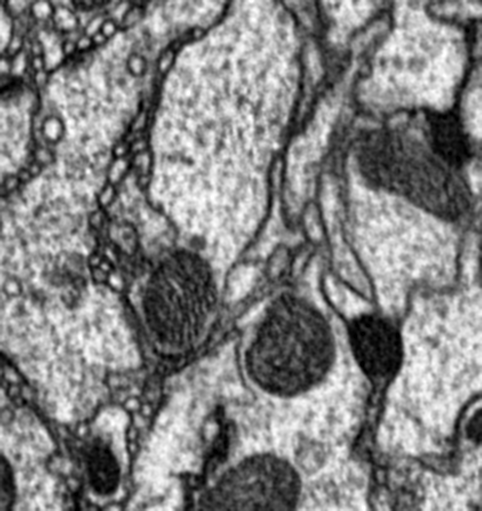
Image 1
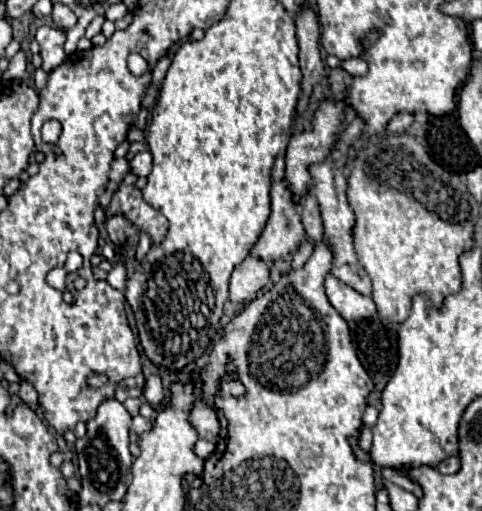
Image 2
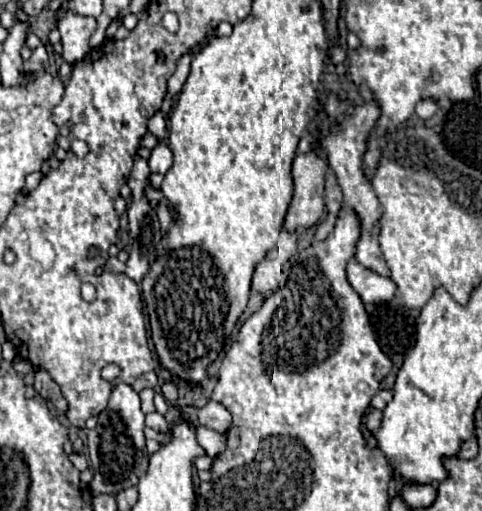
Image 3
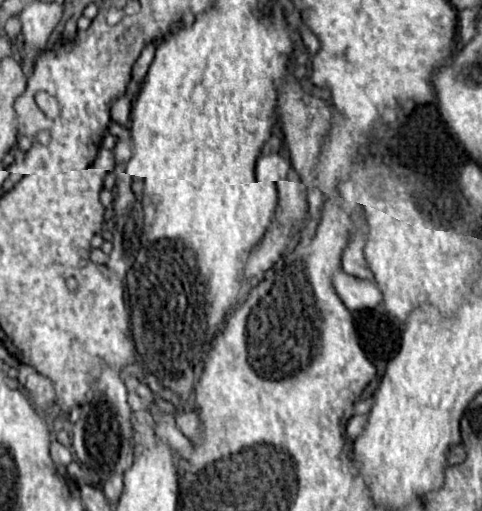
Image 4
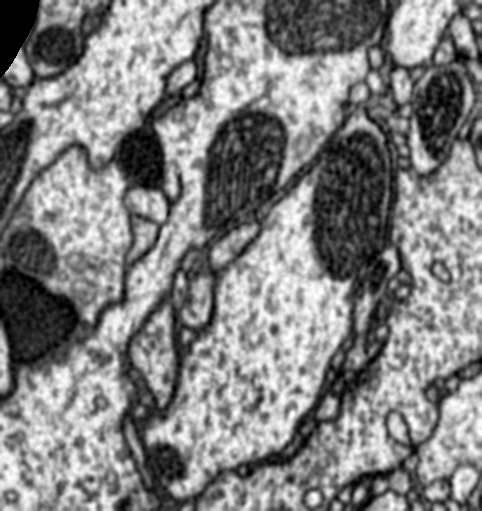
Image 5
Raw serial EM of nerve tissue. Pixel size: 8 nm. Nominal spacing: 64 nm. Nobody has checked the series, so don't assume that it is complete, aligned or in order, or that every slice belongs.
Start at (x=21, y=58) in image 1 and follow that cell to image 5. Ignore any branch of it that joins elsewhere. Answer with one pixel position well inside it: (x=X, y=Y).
(x=437, y=490)

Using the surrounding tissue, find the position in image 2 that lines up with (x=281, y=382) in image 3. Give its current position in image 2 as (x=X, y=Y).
(x=265, y=402)

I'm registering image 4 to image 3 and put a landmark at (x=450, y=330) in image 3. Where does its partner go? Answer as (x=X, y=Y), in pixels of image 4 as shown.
(x=434, y=336)

